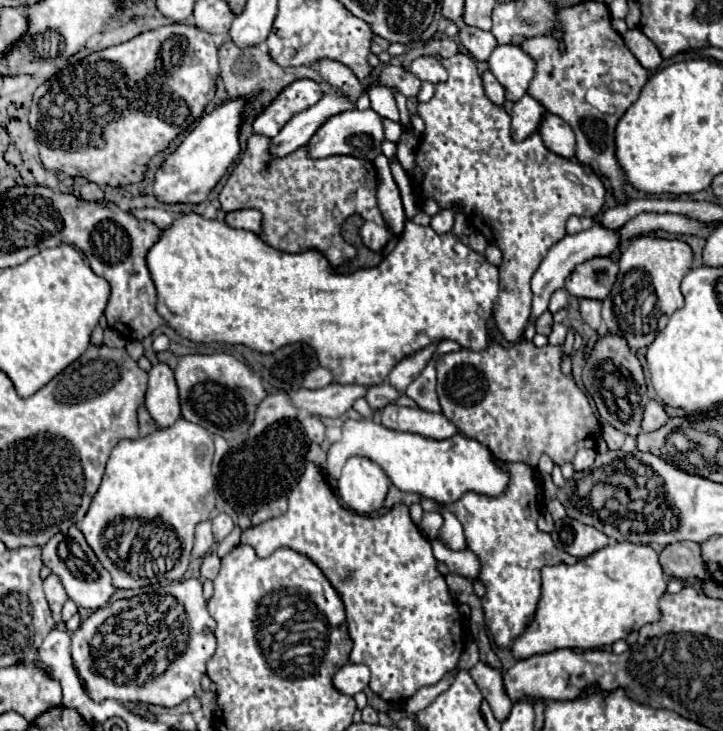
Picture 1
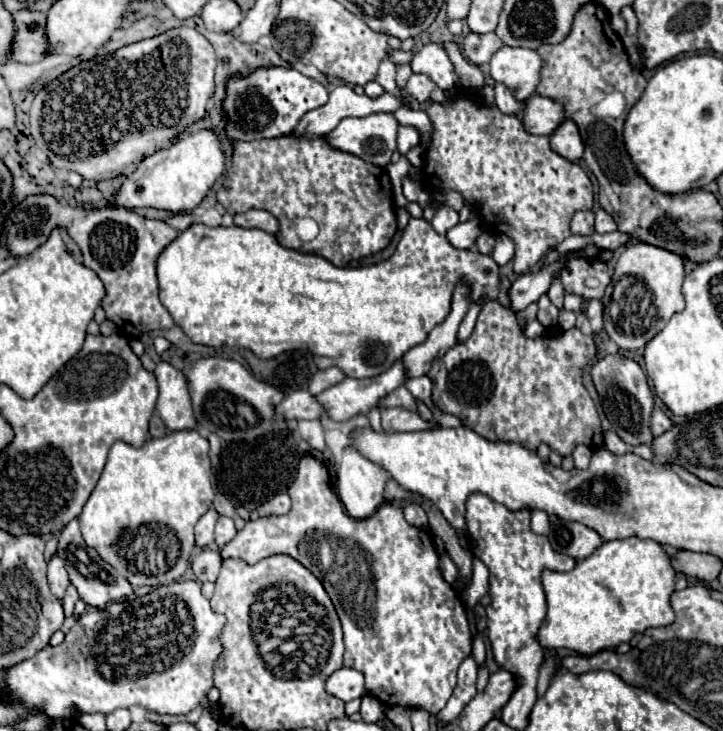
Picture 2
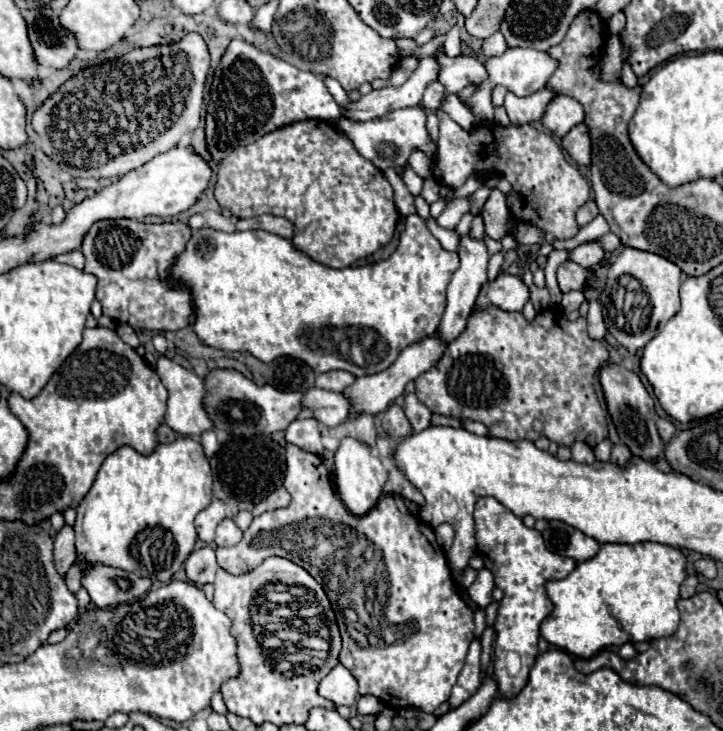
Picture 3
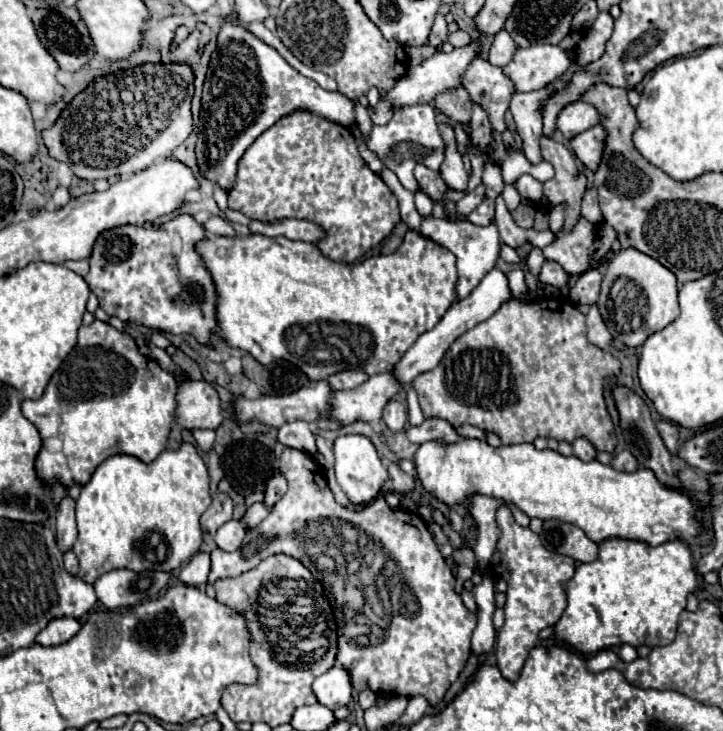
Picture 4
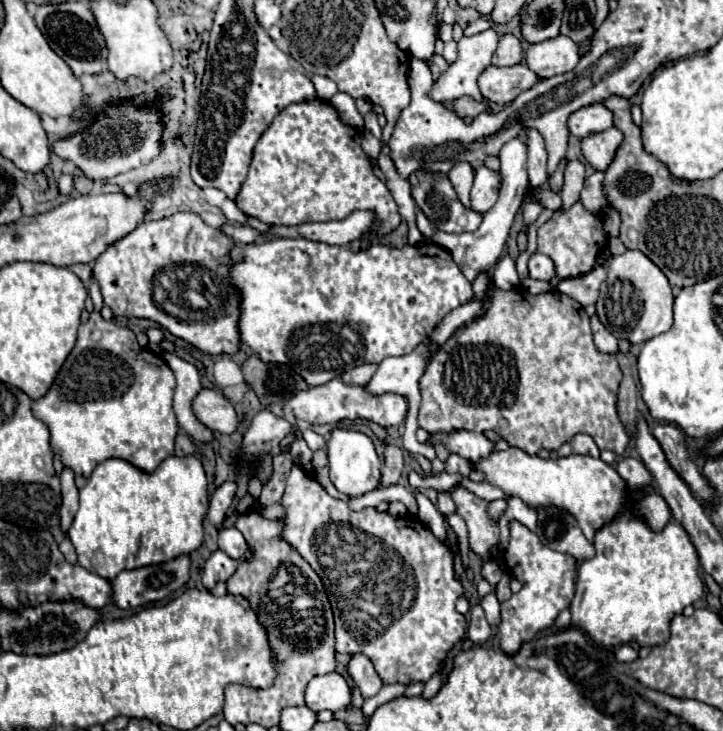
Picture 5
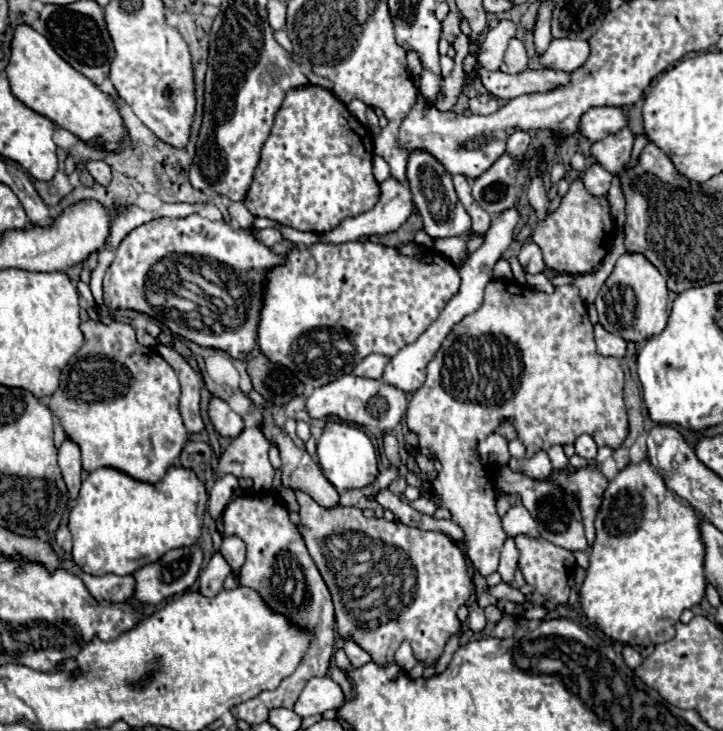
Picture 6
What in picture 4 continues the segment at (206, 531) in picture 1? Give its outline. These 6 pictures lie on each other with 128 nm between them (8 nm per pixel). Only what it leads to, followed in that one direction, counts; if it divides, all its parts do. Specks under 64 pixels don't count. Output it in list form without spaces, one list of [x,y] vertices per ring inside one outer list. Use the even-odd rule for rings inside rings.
[[[220,492],[220,494],[216,494],[216,496],[212,498],[210,508],[202,514],[200,526],[214,536],[216,530],[218,530],[222,524],[226,524],[228,520],[232,520],[232,500],[230,500],[230,496],[226,496],[226,494]]]

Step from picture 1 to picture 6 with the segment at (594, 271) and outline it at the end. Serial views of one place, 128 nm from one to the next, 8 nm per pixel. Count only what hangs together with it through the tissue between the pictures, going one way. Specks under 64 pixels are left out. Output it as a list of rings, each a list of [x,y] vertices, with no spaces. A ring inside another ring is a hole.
[[[526,242],[522,246],[522,250],[518,254],[518,260],[528,274],[538,274],[538,272],[544,272],[544,268],[546,268],[546,264],[542,260],[542,252],[534,242]]]

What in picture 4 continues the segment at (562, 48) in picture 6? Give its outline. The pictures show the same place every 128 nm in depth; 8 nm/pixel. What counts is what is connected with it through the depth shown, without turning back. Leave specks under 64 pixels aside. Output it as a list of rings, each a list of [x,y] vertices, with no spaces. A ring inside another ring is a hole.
[[[532,46],[518,48],[512,60],[502,68],[504,74],[514,82],[518,92],[532,92],[544,88],[548,82],[558,78],[572,64],[572,54],[560,46]]]

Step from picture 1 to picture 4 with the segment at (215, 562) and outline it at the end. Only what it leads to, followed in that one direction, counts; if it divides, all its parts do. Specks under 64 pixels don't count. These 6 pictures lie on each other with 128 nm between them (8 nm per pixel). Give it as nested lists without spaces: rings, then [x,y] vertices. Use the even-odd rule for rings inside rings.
[[[198,552],[182,568],[180,580],[188,586],[200,586],[200,584],[208,582],[208,572],[210,572],[210,556],[206,552]]]

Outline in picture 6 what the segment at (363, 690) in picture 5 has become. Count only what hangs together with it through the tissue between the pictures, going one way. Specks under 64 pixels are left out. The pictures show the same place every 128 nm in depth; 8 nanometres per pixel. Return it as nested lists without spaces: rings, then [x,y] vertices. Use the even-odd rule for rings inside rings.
[[[346,640],[344,642],[344,652],[346,652],[346,656],[348,656],[348,660],[350,660],[350,664],[354,668],[360,668],[360,666],[364,666],[364,664],[368,664],[372,660],[370,654],[364,652],[354,640]],[[404,642],[400,648],[398,648],[398,652],[396,652],[396,664],[398,664],[398,668],[400,668],[400,672],[406,672],[406,670],[412,670],[414,666],[416,666],[416,658],[414,658],[414,654],[412,654],[412,648],[410,648],[410,644],[408,642]]]

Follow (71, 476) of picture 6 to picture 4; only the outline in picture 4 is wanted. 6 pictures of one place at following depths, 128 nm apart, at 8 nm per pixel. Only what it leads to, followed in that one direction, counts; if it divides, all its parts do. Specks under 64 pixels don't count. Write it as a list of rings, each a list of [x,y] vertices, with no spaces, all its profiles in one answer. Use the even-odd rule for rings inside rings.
[[[64,498],[58,514],[56,514],[56,540],[58,540],[58,548],[60,552],[68,552],[72,550],[74,542],[76,542],[76,520],[74,520],[74,500],[72,498]]]

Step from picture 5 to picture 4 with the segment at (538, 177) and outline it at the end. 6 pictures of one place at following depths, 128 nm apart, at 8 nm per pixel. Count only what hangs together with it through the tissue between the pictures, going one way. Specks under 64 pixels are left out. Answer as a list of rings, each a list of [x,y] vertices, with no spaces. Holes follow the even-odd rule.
[[[572,62],[572,68],[568,68],[568,72],[564,72],[556,80],[548,82],[542,90],[528,92],[528,94],[520,94],[520,92],[512,94],[510,112],[514,116],[516,130],[522,138],[524,154],[532,164],[542,162],[540,144],[538,144],[542,138],[542,104],[548,98],[552,98],[556,92],[562,92],[568,86],[568,82],[576,70],[580,70],[580,64]]]

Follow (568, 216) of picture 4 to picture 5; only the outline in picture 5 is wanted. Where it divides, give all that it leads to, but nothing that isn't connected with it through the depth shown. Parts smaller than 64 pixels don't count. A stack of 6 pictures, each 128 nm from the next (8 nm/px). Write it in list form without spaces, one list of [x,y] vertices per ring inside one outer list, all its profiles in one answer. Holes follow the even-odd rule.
[[[562,158],[562,160],[560,160],[560,164],[558,164],[558,170],[550,176],[548,186],[550,186],[550,190],[552,190],[552,192],[558,192],[558,194],[560,194],[562,184],[564,184],[564,168],[566,168],[566,164],[568,164],[568,160],[566,160],[566,158]]]

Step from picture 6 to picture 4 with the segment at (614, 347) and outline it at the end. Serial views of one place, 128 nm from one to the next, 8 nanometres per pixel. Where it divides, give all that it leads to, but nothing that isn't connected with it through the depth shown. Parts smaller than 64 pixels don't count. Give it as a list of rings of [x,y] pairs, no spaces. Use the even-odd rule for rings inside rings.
[[[596,304],[590,306],[590,312],[586,314],[586,324],[588,324],[588,340],[592,344],[596,344],[598,348],[608,350],[610,342],[612,342],[612,336],[608,332],[608,328],[606,328],[606,324],[604,324],[598,308],[596,308]]]

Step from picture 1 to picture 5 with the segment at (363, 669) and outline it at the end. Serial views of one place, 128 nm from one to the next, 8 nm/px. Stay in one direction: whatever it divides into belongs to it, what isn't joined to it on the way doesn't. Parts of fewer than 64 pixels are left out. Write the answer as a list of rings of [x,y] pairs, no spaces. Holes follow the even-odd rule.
[[[338,672],[314,676],[306,688],[306,706],[314,712],[342,710],[350,704],[352,692],[346,678]]]

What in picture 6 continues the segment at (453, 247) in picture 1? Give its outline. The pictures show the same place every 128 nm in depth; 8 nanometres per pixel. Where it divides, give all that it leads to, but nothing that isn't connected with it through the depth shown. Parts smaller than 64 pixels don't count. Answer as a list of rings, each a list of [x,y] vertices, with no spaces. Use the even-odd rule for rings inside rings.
[[[316,242],[310,246],[290,246],[290,250],[284,254],[286,260],[284,264],[278,264],[276,268],[266,272],[266,280],[264,280],[264,308],[260,310],[260,324],[258,324],[258,346],[262,350],[264,356],[268,356],[268,360],[282,364],[286,368],[290,368],[292,372],[296,372],[298,380],[306,386],[306,388],[320,388],[332,380],[338,380],[344,374],[350,374],[356,364],[360,364],[360,360],[364,360],[368,354],[382,354],[392,358],[396,352],[400,352],[404,346],[412,344],[418,340],[418,336],[438,318],[438,314],[442,312],[444,304],[448,304],[448,300],[460,290],[460,272],[458,266],[452,264],[448,258],[440,256],[438,252],[424,252],[422,258],[416,256],[404,256],[400,254],[396,248],[392,246],[382,246],[382,244],[374,244],[374,242],[346,242],[346,244],[324,244],[324,242]]]

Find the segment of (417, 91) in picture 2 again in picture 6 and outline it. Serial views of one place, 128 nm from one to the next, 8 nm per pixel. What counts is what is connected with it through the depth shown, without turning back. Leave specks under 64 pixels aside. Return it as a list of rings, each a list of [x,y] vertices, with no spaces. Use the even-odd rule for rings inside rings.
[[[490,94],[470,98],[470,112],[472,114],[492,114],[498,110],[498,100]]]

